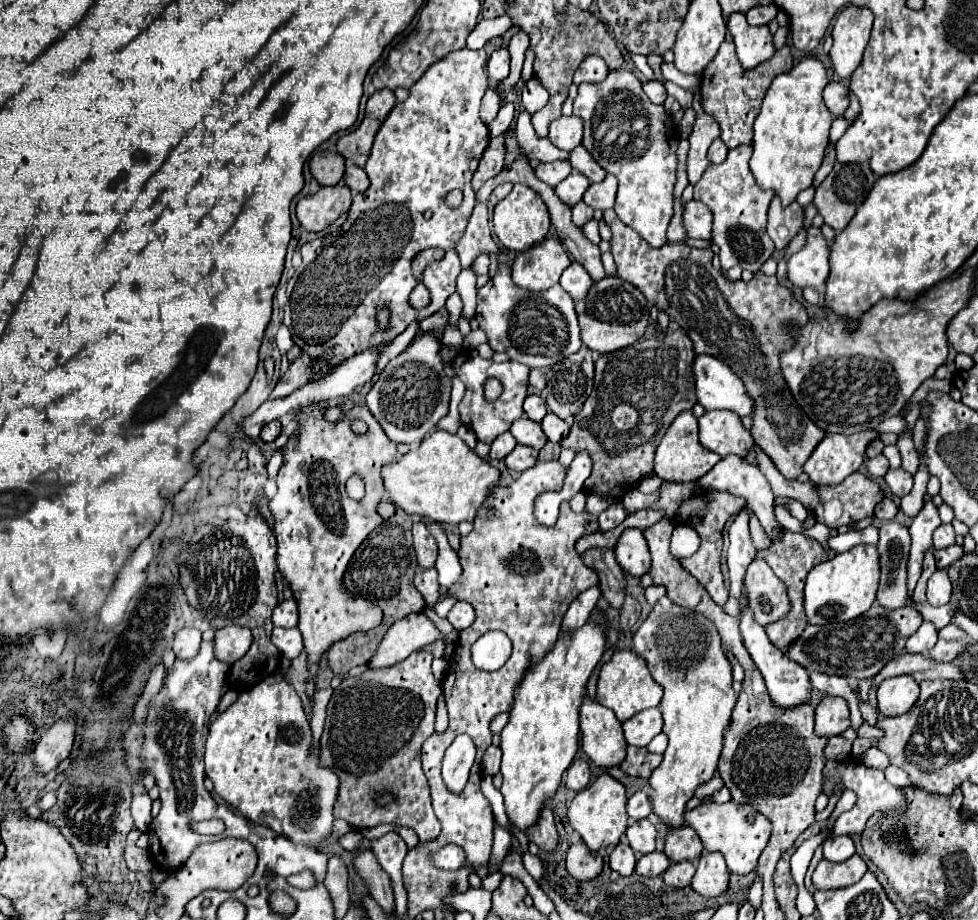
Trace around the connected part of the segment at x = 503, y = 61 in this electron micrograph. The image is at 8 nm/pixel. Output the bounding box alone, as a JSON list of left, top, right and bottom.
[488,49,510,83]

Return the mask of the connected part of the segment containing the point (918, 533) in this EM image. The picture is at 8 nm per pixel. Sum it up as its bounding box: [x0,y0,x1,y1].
[908,501,940,593]

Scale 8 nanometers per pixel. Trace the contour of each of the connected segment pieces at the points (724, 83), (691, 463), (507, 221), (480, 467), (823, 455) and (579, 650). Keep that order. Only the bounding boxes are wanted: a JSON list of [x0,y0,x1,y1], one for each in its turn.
[[700,43,792,147],[654,411,720,481],[492,183,550,251],[382,431,502,525],[804,429,878,485],[500,609,606,831]]

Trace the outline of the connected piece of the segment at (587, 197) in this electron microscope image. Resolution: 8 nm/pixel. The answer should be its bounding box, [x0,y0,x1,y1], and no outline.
[582,175,618,209]

